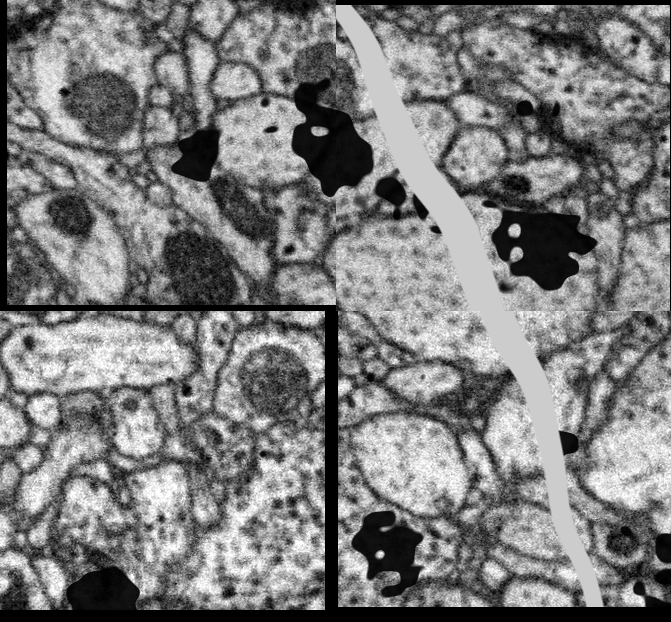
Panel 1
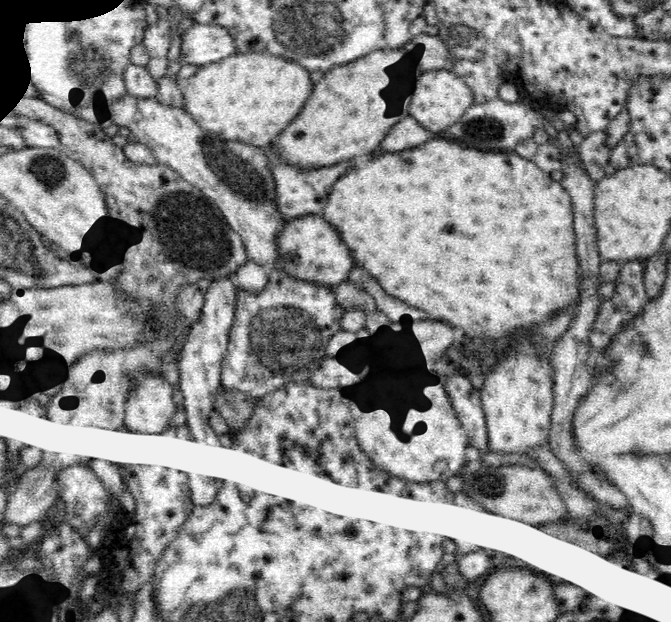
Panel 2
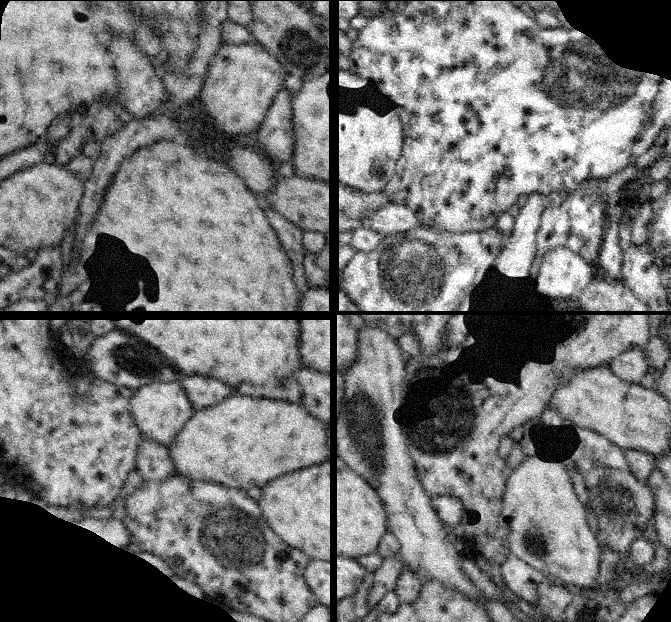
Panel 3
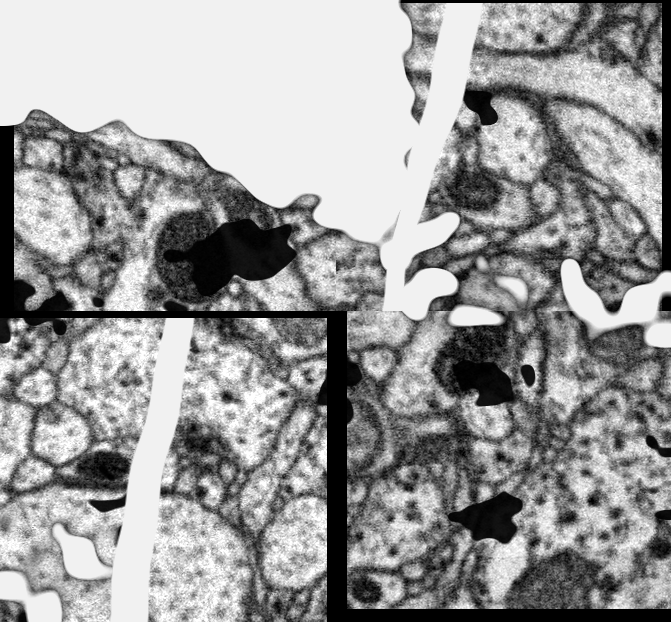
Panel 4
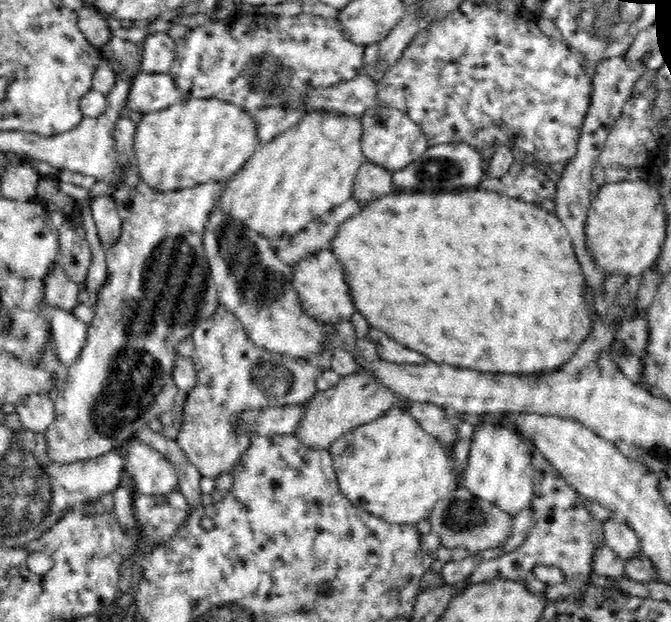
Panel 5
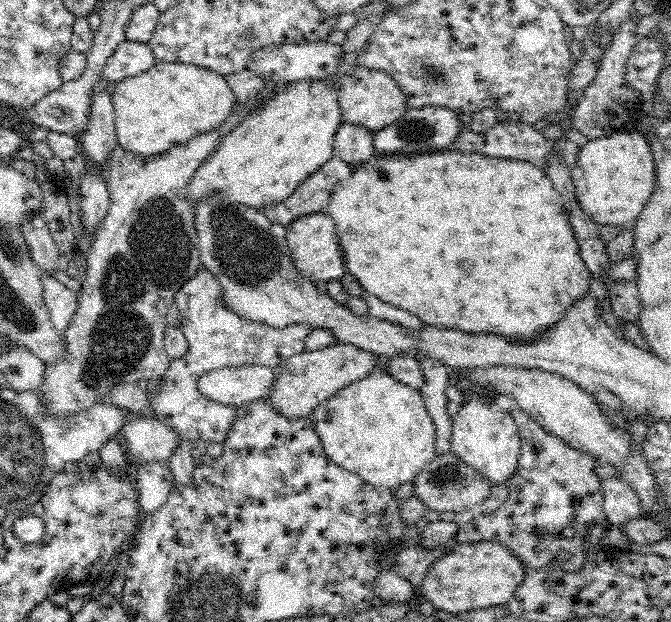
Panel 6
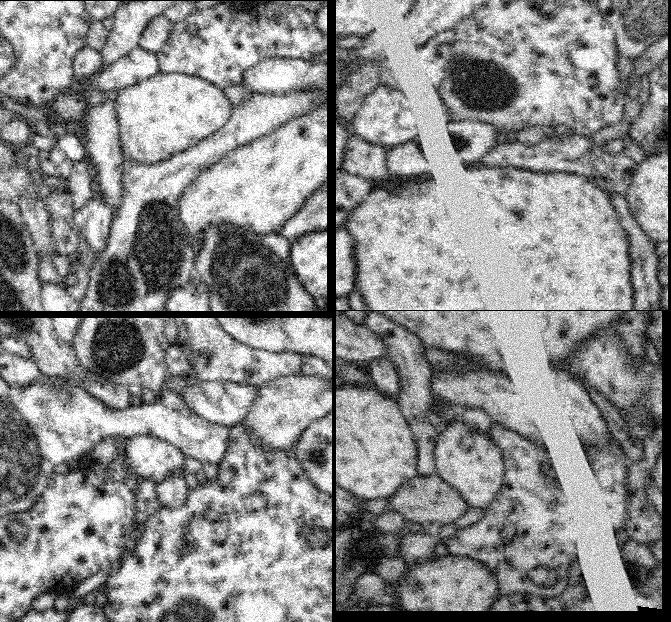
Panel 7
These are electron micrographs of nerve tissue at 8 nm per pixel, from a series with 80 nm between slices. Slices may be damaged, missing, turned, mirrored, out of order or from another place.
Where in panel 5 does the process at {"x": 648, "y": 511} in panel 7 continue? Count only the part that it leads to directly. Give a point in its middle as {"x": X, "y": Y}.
{"x": 624, "y": 542}

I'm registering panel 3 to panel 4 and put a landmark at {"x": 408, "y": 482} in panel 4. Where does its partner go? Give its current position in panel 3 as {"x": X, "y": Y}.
{"x": 663, "y": 250}

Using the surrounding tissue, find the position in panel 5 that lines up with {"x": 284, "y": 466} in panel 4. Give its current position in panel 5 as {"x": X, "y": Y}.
{"x": 596, "y": 157}

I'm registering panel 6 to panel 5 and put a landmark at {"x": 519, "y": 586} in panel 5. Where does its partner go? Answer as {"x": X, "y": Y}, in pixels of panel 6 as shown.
{"x": 509, "y": 546}

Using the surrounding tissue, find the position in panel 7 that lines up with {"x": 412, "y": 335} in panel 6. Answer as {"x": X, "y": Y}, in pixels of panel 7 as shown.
{"x": 400, "y": 350}

